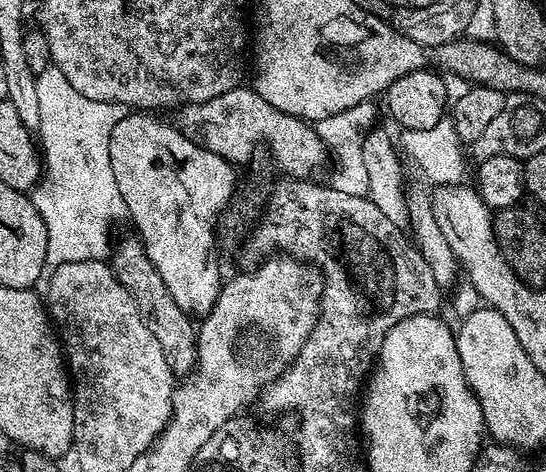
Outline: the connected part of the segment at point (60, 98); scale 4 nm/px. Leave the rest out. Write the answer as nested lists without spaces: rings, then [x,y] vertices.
[[[54,66],[38,73],[35,81],[37,103],[41,109],[37,134],[41,139],[49,176],[51,172],[51,184],[40,183],[30,197],[45,222],[46,265],[54,270],[69,262],[107,260],[113,251],[111,227],[127,216],[127,207],[121,198],[121,186],[117,186],[117,178],[113,178],[113,166],[109,162],[109,138],[113,134],[113,126],[117,126],[125,114],[124,105],[85,98],[85,94],[73,88],[62,70]]]

